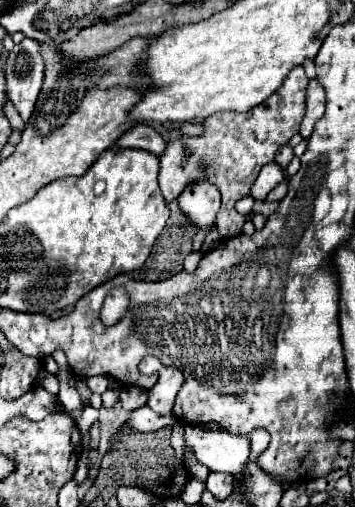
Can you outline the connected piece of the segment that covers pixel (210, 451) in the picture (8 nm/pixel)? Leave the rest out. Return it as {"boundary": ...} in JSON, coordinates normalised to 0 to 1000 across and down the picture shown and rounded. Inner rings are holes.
{"boundary":[[[521,840],[527,892],[589,923],[589,931],[679,935],[701,903],[701,868],[651,860],[628,848],[577,848],[566,840]]]}

